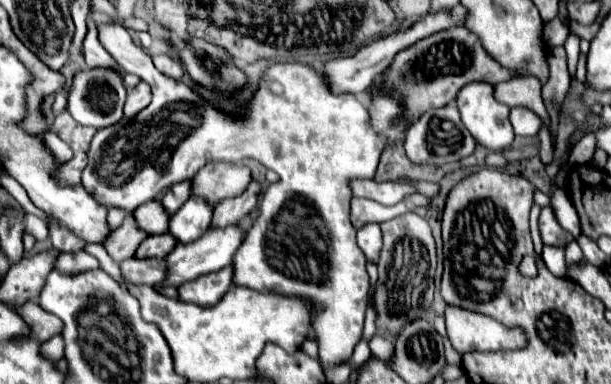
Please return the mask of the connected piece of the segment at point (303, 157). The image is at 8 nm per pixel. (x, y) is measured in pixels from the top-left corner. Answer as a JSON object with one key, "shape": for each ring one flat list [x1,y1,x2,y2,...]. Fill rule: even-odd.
{"shape":[[99,24,99,40,101,44,105,46,105,50,117,60,117,64,121,66,123,72,129,72,129,74,137,74,143,82,147,82,153,90,153,102,143,110,139,112,135,118,131,120,121,120,119,124,113,124,109,128,101,128,93,142,91,142,91,150,89,150,89,164,83,172,83,188,93,196,97,198,99,204,105,204,105,206,115,206,115,208,121,208,125,212,133,212,137,206,157,198,159,194,163,194,169,186,177,184,177,182,183,182,183,180,191,180,207,162,215,162,215,160,225,160,225,162,241,162,245,158,251,158,251,160,257,160,261,162,265,168,273,170,279,174,279,188,269,188,269,192,265,192,263,196,263,202,261,202,261,216,257,218,257,222,251,226,251,230,247,232,245,236,245,242,241,244,241,248,237,250,235,258,233,258,233,286,249,286,249,288,255,288,259,292,277,292,277,294,287,294,287,296,303,296,303,298,311,298,311,300,317,300,321,304,325,304,325,308,319,312,319,316,313,320,313,330,317,332,317,342,319,342,319,358,321,358,321,366,327,368,329,364,339,364,343,360,349,360,351,354,353,354,353,348,355,344,363,338,363,318,365,318,365,308,367,308,367,292,369,292,369,274,365,270,365,256,363,252,357,248,355,244,355,228,351,226,349,222,349,202,351,202,351,190,347,186,347,182,351,178,373,178,375,176,375,170,377,170,377,164,379,164,379,156,385,148,385,142,381,138,375,138,373,130,367,126,367,108,353,96,353,94,333,94,329,90,329,84,327,84,327,78,325,74,317,72,313,66,307,66,307,64,299,64,299,62,281,62,281,64,273,64,265,70,263,78,261,78,261,84,257,86,253,98,245,104,245,110,243,112,237,112,237,114,229,114,225,112,221,106,215,106,207,100,203,100,193,88,189,88,185,82,181,80,169,80,169,76,161,74,153,62,151,62,151,56,147,56,139,46,133,44,131,36,127,34,125,28,121,28,119,24],[315,218,321,218,325,222,325,228,327,228,327,250,325,250,325,266,327,266,327,272,321,272,317,268,317,260,307,260,311,258,313,250,317,250,317,228,313,224]]}

